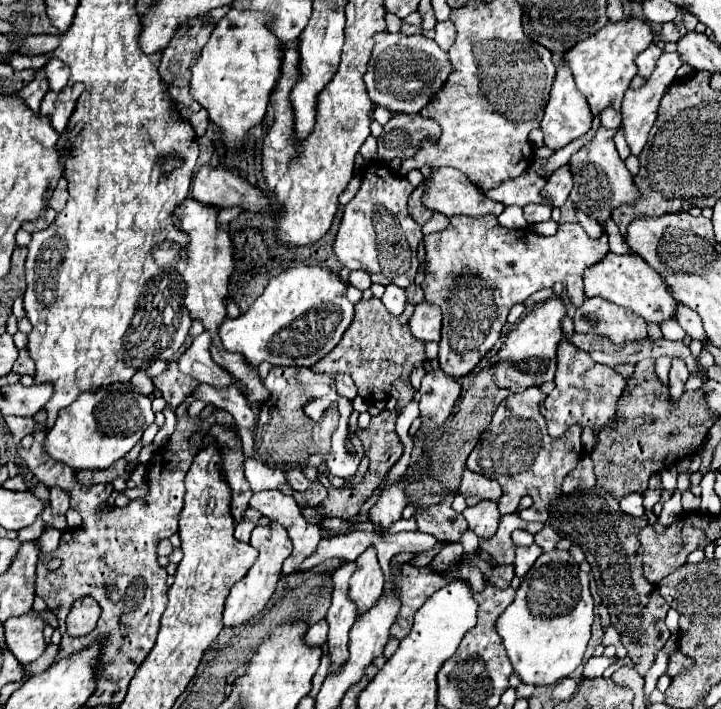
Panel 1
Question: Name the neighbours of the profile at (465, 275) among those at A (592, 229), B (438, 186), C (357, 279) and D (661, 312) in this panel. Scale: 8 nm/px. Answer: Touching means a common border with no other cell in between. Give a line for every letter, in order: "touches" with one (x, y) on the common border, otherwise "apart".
A: touches (586, 233)
B: touches (474, 217)
C: apart
D: touches (586, 269)

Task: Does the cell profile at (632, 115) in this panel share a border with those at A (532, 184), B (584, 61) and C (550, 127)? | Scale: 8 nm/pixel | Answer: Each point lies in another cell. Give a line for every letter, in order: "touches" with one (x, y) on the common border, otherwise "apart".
A: apart
B: touches (623, 99)
C: apart

